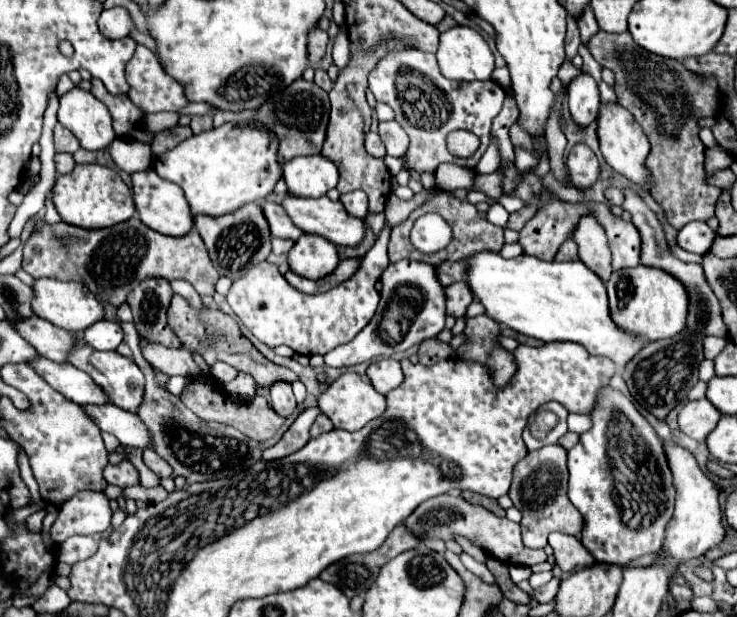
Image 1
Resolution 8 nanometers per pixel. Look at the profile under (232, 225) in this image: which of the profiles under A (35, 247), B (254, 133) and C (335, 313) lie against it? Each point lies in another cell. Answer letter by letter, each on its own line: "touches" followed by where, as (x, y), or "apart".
A: touches (207, 252)
B: touches (227, 212)
C: touches (249, 269)

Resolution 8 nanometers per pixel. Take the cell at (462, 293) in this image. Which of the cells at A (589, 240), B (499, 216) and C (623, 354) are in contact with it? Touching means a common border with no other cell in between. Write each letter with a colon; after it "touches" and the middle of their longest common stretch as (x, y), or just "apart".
A: apart
B: apart
C: touches (470, 289)

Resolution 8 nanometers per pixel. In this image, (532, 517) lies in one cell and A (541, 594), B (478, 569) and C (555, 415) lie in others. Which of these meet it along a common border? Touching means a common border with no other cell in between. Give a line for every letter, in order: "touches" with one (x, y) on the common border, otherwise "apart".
A: apart
B: apart
C: touches (542, 447)

